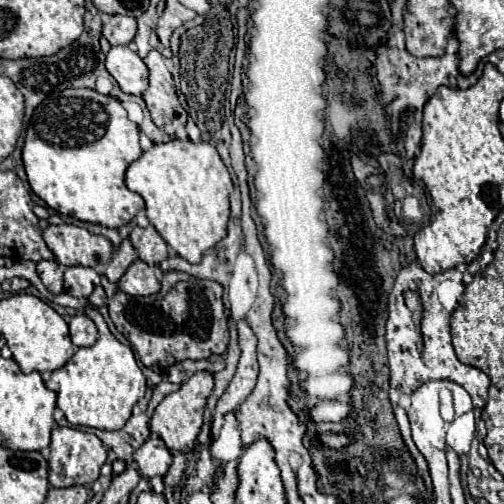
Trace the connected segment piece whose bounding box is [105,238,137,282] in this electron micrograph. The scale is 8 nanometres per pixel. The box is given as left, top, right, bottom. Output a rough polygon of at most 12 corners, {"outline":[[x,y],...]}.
{"outline":[[125,238],[107,270],[109,282],[117,282],[135,260],[131,240]]}

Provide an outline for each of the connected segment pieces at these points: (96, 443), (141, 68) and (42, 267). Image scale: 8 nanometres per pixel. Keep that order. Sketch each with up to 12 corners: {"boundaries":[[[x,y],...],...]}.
{"boundaries":[[[77,428],[51,432],[49,482],[87,486],[107,460],[101,440]],[[113,46],[107,72],[123,92],[149,86],[145,62],[129,46]],[[55,260],[37,262],[49,292],[63,292],[63,270]]]}

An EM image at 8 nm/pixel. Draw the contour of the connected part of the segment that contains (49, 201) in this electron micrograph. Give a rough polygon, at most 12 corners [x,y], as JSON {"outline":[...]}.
{"outline":[[69,88],[33,112],[31,190],[55,212],[121,228],[141,154],[119,100]]}

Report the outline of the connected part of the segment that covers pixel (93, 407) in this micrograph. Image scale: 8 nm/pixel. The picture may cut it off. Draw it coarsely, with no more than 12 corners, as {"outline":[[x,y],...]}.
{"outline":[[103,316],[45,382],[75,426],[119,430],[147,378]]}

